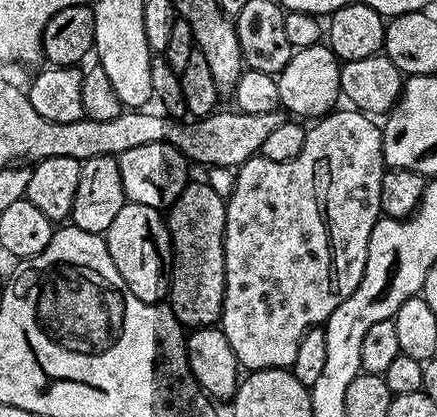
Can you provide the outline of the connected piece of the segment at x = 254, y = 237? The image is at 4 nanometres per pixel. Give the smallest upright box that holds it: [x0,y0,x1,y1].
[221,110,383,369]

